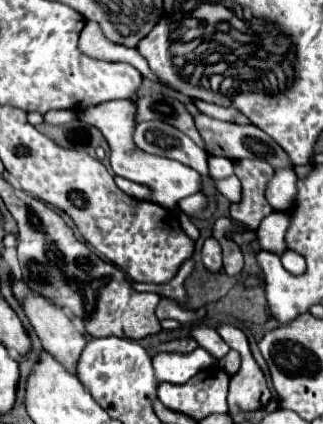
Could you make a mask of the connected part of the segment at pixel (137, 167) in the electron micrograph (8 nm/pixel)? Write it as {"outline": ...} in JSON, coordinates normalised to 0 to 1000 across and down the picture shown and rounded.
{"outline":[[[350,236],[350,241],[307,245],[294,255],[245,264],[245,283],[294,297],[325,321],[325,330],[337,335],[337,349],[344,349],[344,396],[362,415],[381,415],[381,420],[430,429],[430,434],[455,434],[461,443],[474,443],[467,476],[505,481],[511,491],[542,491],[560,467],[591,462],[622,443],[622,410],[585,392],[567,392],[560,382],[467,368],[418,344],[418,335],[412,335],[412,311],[424,297],[424,283],[418,283],[424,255],[418,250],[424,250],[418,236]]]}

